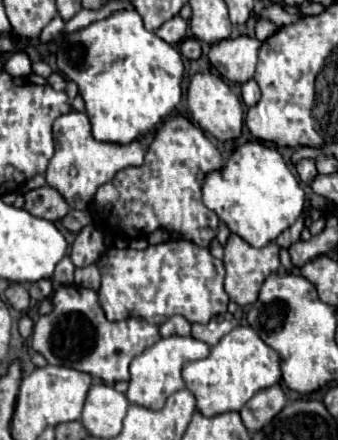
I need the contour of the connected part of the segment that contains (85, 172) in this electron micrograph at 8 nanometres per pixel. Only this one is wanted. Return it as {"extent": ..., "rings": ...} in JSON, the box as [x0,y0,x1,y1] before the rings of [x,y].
{"extent":[47,111,145,211],"rings":[[[69,111],[55,119],[53,139],[55,139],[55,155],[51,157],[47,167],[47,185],[57,189],[65,197],[65,201],[79,211],[89,209],[93,193],[97,191],[99,185],[113,179],[113,175],[125,167],[139,167],[145,157],[145,151],[139,141],[133,141],[129,145],[95,141],[91,135],[87,115],[79,111]]]}

